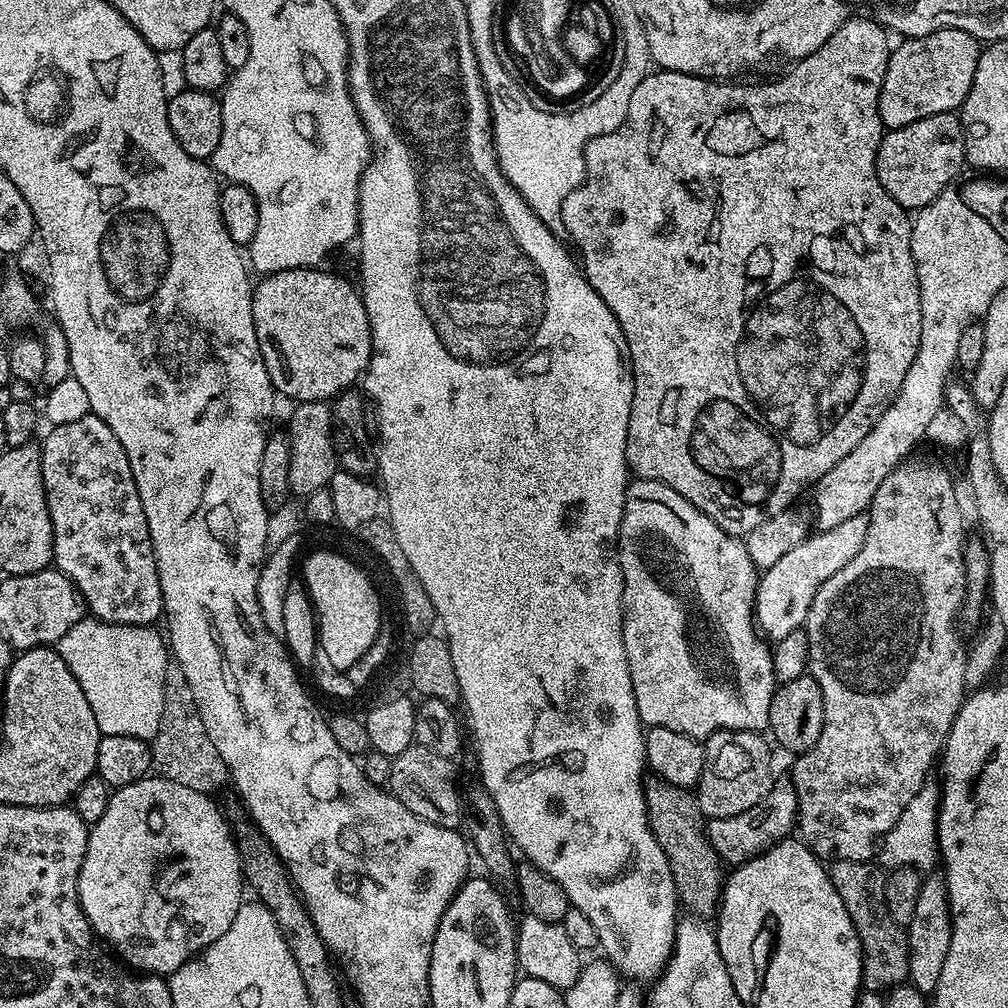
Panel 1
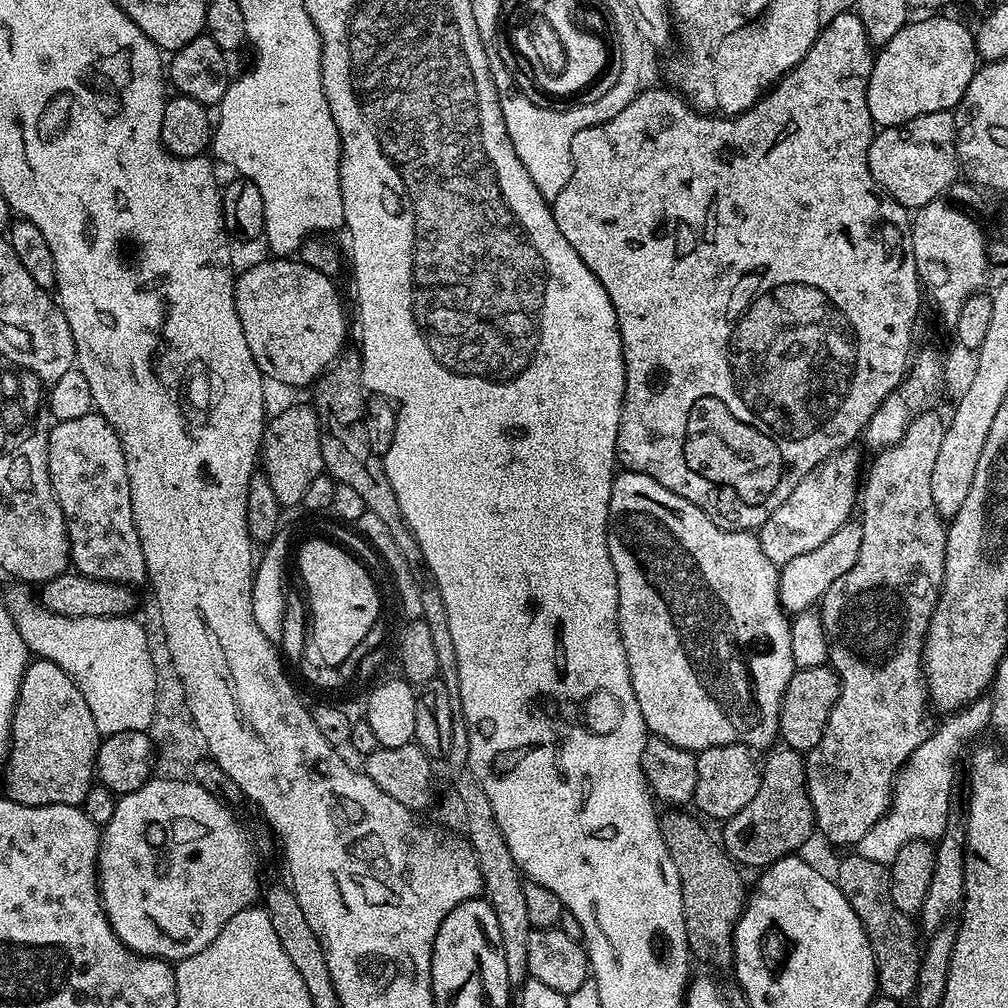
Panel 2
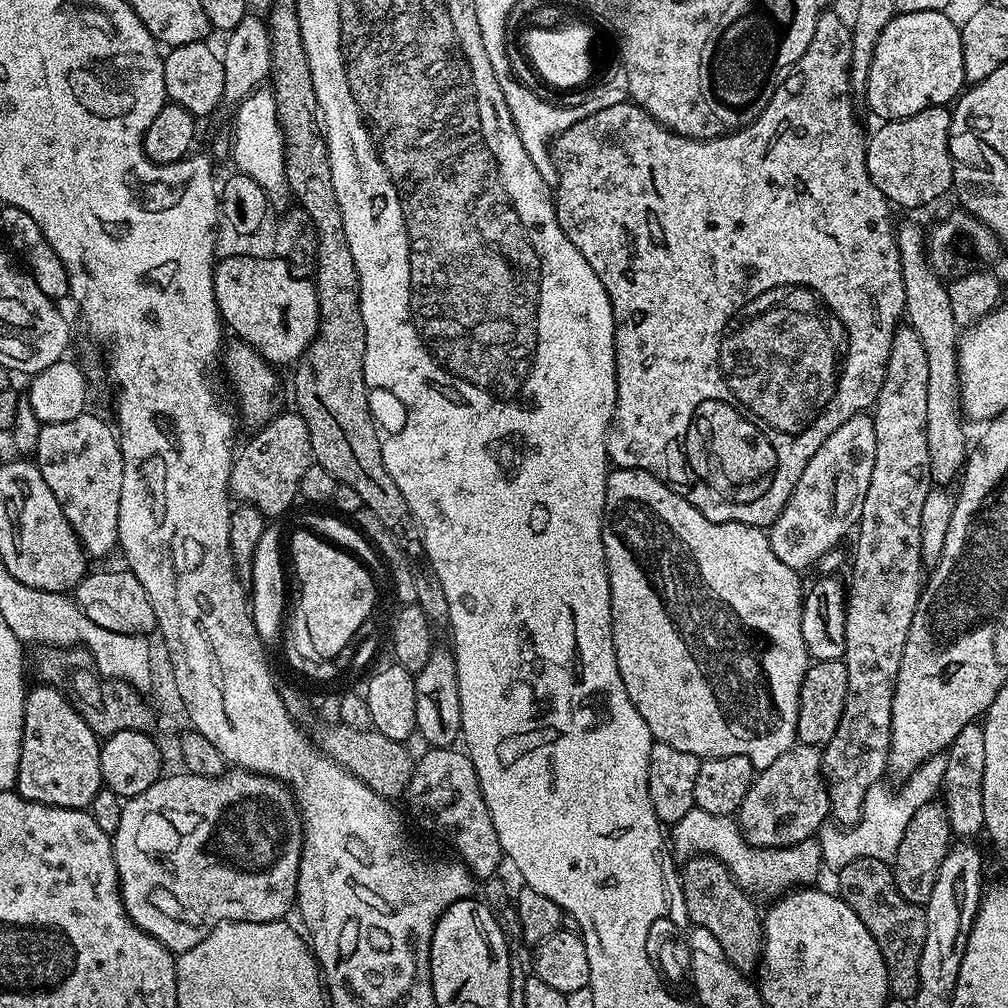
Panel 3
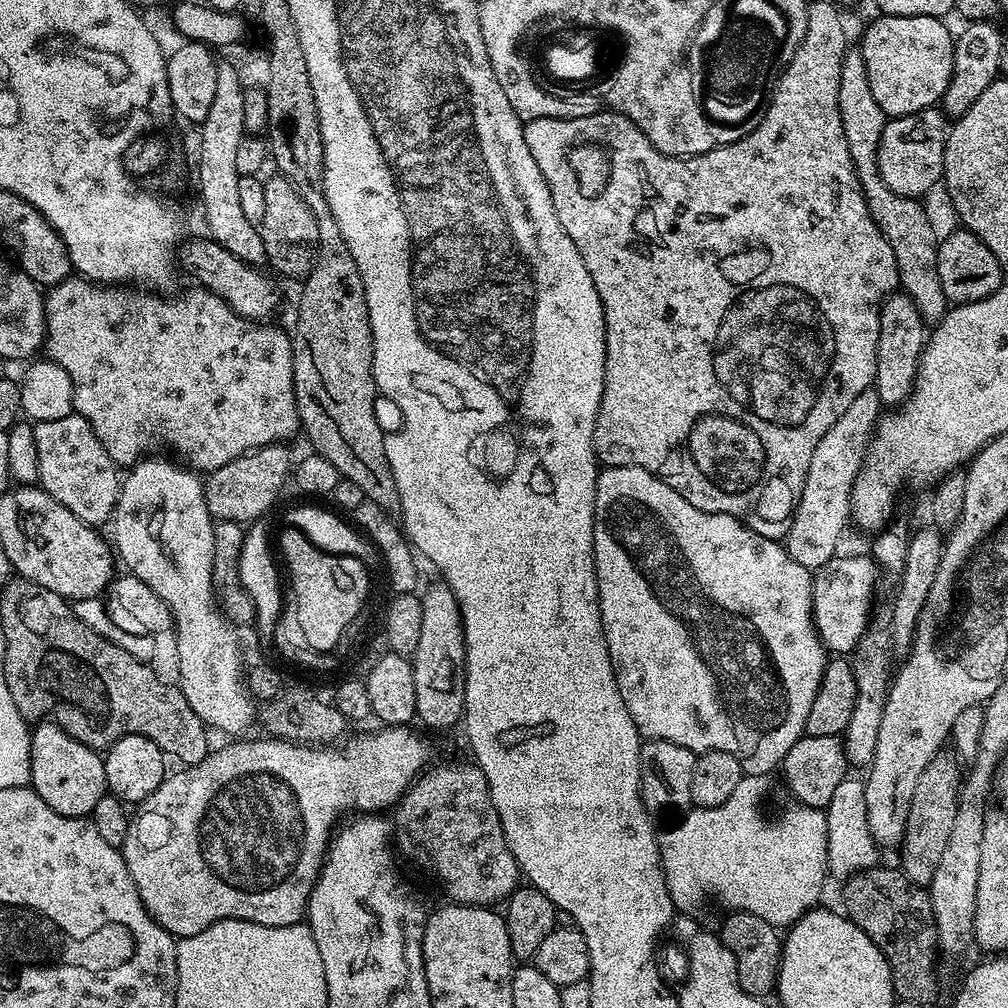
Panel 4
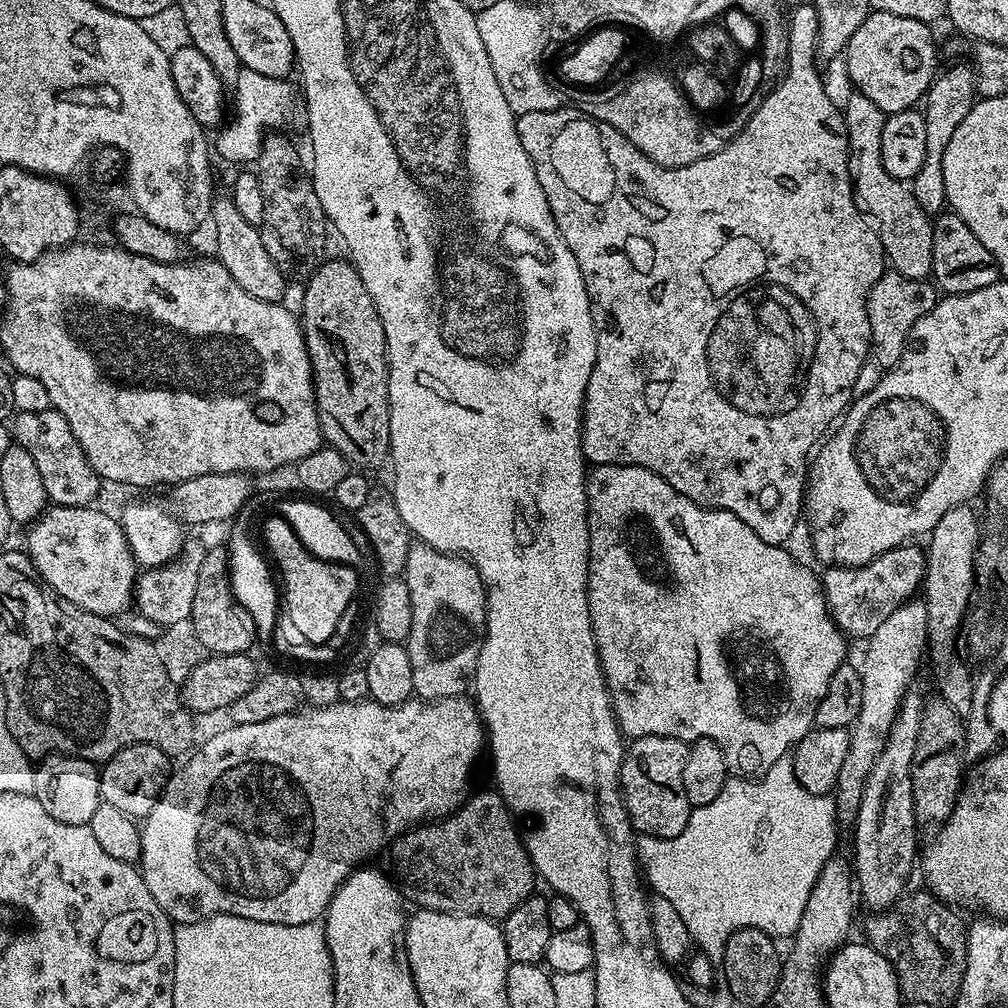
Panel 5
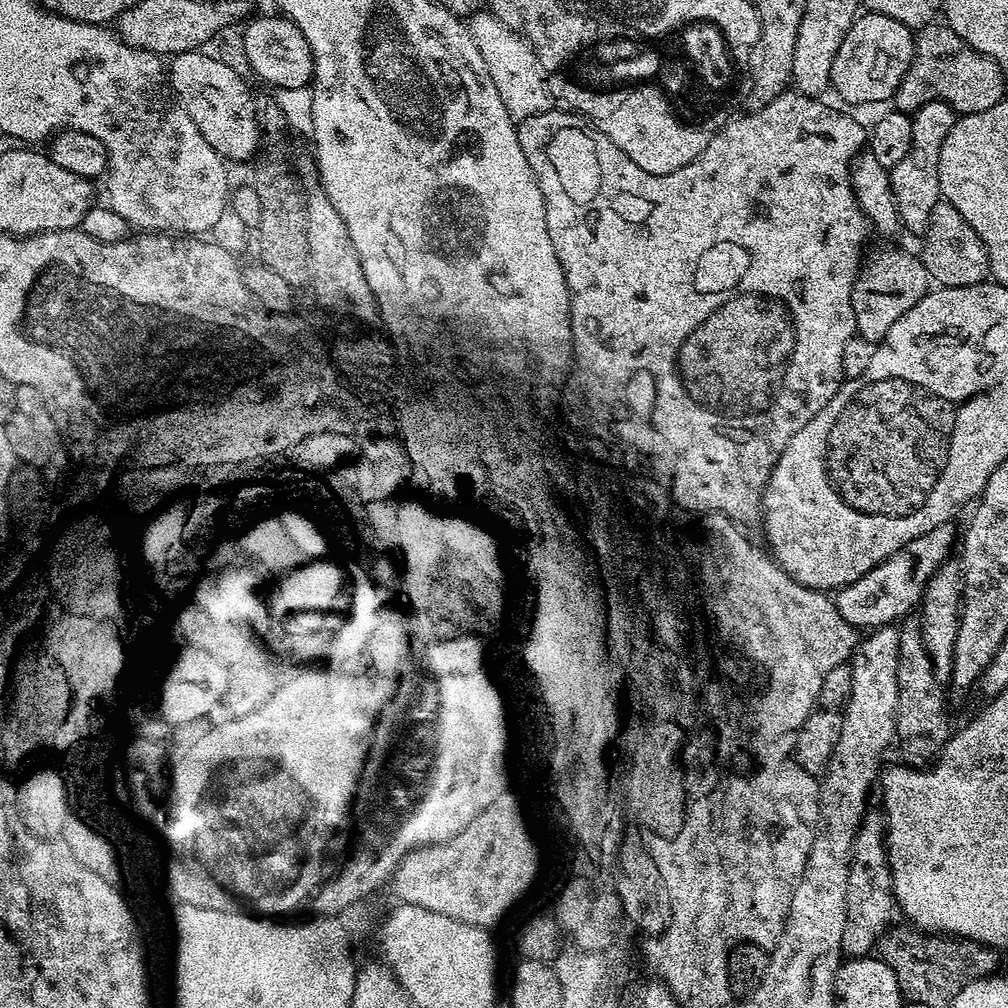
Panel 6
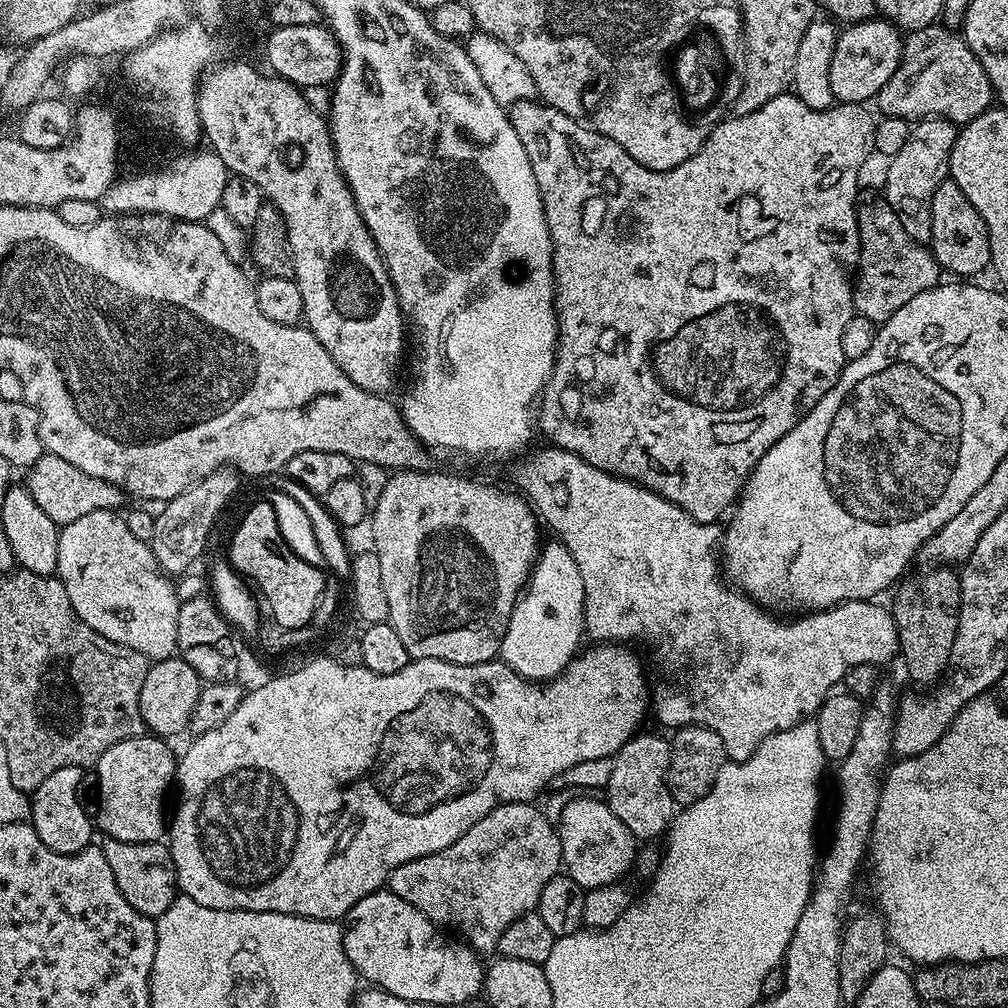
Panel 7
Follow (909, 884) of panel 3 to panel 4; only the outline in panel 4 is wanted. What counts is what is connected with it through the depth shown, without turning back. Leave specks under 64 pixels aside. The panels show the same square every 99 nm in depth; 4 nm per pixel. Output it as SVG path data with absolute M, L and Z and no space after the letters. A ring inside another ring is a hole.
M939 754L922 770L914 789L914 798L910 801L910 814L906 818L906 830L898 849L900 855L899 871L912 884L928 885L934 878L934 870L938 870L938 862L942 854L946 854L946 842L950 842L950 833L954 826L954 814L958 814L958 802L962 785L962 768L955 755Z

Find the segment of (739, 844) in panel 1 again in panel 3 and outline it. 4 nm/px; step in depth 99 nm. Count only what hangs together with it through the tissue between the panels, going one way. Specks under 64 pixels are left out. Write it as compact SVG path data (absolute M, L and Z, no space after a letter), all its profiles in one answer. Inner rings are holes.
M795 743L786 754L778 754L770 766L755 773L750 790L740 804L738 823L742 838L755 848L788 848L803 840L813 839L820 827L829 819L828 788L824 785L821 749L809 744Z

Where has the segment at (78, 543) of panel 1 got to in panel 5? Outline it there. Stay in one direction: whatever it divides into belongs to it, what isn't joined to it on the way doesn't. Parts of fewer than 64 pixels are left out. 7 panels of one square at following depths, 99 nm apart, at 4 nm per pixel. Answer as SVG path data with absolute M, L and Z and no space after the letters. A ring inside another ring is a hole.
M51 407L41 412L16 412L10 432L15 443L22 445L34 457L38 474L42 474L42 486L46 486L46 494L53 505L87 508L97 503L96 495L102 487L100 476L90 466L82 446L78 444L78 438L74 438L70 422L62 418L57 408Z

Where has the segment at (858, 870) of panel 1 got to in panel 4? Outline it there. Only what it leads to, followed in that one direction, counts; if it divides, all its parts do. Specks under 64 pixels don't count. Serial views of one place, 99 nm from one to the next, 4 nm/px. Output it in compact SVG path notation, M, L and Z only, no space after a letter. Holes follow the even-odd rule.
M867 868L843 881L843 911L864 931L866 938L870 938L870 942L882 950L890 966L893 993L899 999L928 1006L936 996L938 957L932 903L927 887L910 883L903 872L892 868Z

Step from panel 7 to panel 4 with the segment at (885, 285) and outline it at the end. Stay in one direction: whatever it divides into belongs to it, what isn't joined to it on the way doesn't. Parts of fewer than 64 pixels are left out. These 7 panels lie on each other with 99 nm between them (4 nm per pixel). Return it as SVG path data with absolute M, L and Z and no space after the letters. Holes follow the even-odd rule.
M893 294L880 306L874 387L881 405L899 406L912 395L926 343L926 325L909 296ZM925 331L925 332L924 332Z

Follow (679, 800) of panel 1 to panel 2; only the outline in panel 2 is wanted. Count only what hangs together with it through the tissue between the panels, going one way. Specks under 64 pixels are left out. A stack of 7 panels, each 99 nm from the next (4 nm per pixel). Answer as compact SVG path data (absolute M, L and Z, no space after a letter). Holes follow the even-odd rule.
M668 810L660 816L660 833L674 858L674 867L678 869L678 882L682 886L682 910L688 927L689 937L697 938L708 944L713 950L714 962L718 966L729 967L733 958L733 934L740 916L744 913L746 884L740 877L741 869L724 851L723 843L716 840L688 813L688 810Z

